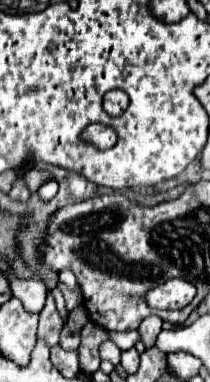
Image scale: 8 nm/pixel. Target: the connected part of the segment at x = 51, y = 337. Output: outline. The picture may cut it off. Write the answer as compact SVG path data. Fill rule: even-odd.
M48 291L48 301L40 313L40 325L38 325L38 337L48 345L48 347L54 347L58 345L58 337L60 337L60 329L62 329L62 319L56 311L56 305L54 305L54 299Z

